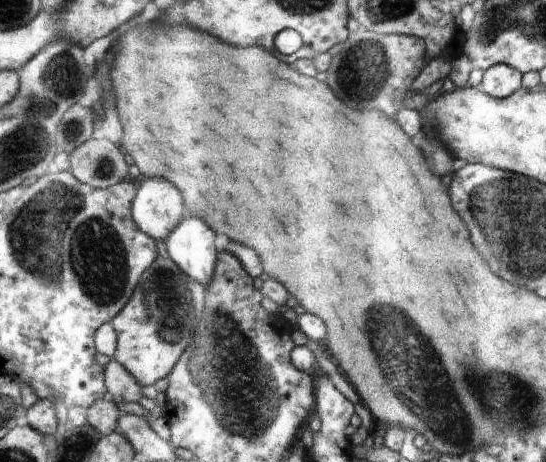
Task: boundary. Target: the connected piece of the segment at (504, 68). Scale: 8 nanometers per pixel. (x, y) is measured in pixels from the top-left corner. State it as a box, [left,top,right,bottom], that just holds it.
[474,64,521,98]

